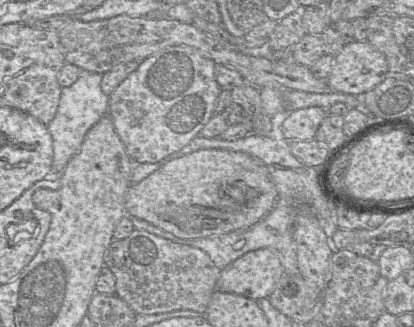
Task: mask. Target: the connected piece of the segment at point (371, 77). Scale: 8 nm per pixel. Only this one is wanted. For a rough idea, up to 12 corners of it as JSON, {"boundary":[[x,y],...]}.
{"boundary":[[368,41],[334,57],[330,91],[363,96],[386,77],[388,63]]}

